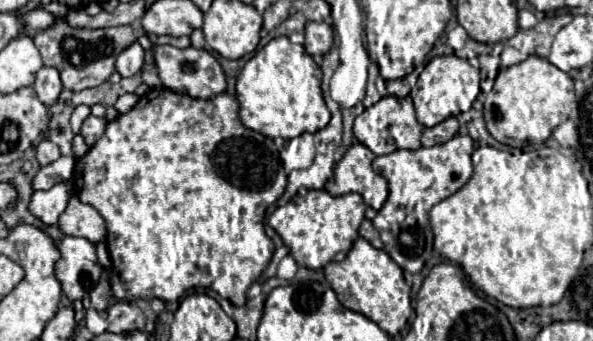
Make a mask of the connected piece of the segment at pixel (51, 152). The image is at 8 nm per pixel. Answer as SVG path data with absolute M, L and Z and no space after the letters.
M47 138L39 142L39 146L37 146L37 160L39 160L41 166L47 166L47 164L55 162L59 156L61 156L61 152L59 152L59 146L55 142L51 142Z

